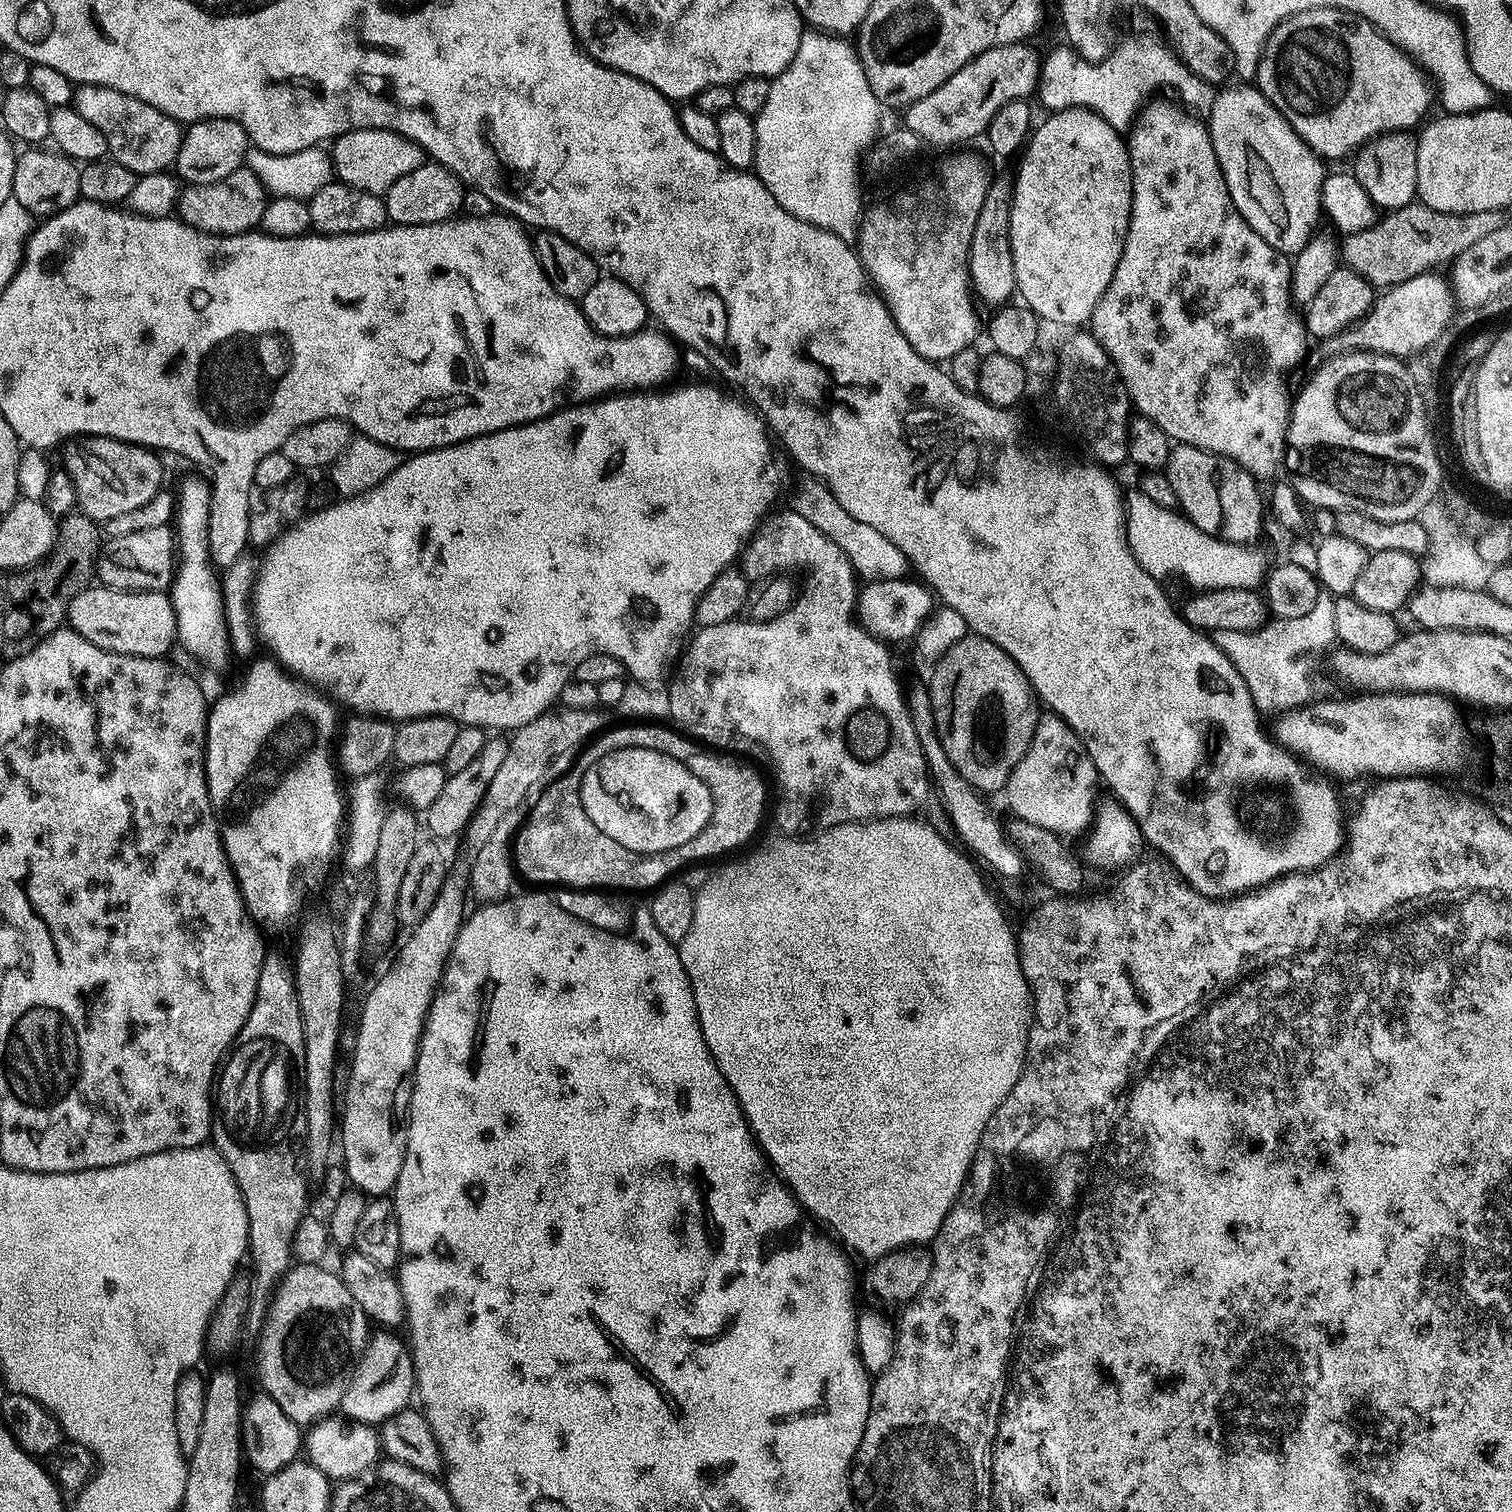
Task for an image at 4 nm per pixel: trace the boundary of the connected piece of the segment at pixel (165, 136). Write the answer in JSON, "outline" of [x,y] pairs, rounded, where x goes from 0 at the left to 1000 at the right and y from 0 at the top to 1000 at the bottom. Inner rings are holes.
{"outline":[[[54,56],[50,59],[49,71],[57,81],[67,86],[71,103],[83,112],[90,114],[91,117],[110,114],[116,109],[120,92],[120,80],[94,67],[94,65],[89,65],[86,62],[81,62],[81,60],[70,57]]]}

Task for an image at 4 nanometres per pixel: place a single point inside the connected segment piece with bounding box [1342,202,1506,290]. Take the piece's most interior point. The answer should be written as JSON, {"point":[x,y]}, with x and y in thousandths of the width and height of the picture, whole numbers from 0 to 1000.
{"point":[936,157]}

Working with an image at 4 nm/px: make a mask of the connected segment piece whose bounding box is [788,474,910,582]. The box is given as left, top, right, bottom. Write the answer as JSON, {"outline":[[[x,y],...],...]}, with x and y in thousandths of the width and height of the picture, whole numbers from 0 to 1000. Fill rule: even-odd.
{"outline":[[[536,313],[530,315],[522,328],[522,337],[530,340],[530,343],[533,343],[542,353],[546,353],[560,366],[564,378],[571,384],[594,384],[600,380],[599,377],[601,378],[602,374],[595,362],[591,361],[585,354],[581,353],[578,348],[575,348],[573,345],[567,345],[552,329],[550,325],[542,315]]]}

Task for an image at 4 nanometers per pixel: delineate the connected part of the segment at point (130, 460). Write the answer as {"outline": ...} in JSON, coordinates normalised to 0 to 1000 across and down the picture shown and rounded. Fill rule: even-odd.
{"outline":[[[56,288],[48,290],[42,294],[42,312],[50,318],[52,326],[52,336],[55,341],[60,344],[68,345],[73,343],[78,343],[79,340],[84,340],[86,337],[91,337],[91,335],[97,335],[103,325],[106,325],[108,317],[108,310],[103,298],[95,296],[95,294],[83,294],[81,291],[76,291],[72,288]]]}

